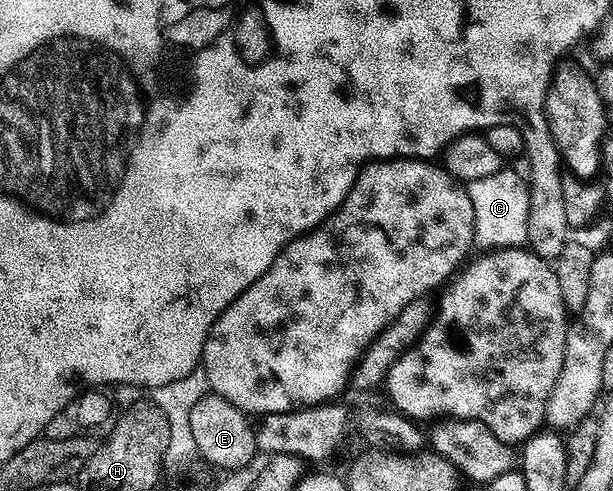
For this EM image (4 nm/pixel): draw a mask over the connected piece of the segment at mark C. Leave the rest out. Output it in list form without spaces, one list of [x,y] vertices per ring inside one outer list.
[[[508,166],[490,174],[490,178],[478,178],[467,181],[466,187],[470,194],[470,202],[474,205],[474,230],[472,243],[480,250],[497,248],[519,248],[528,242],[528,182]]]

